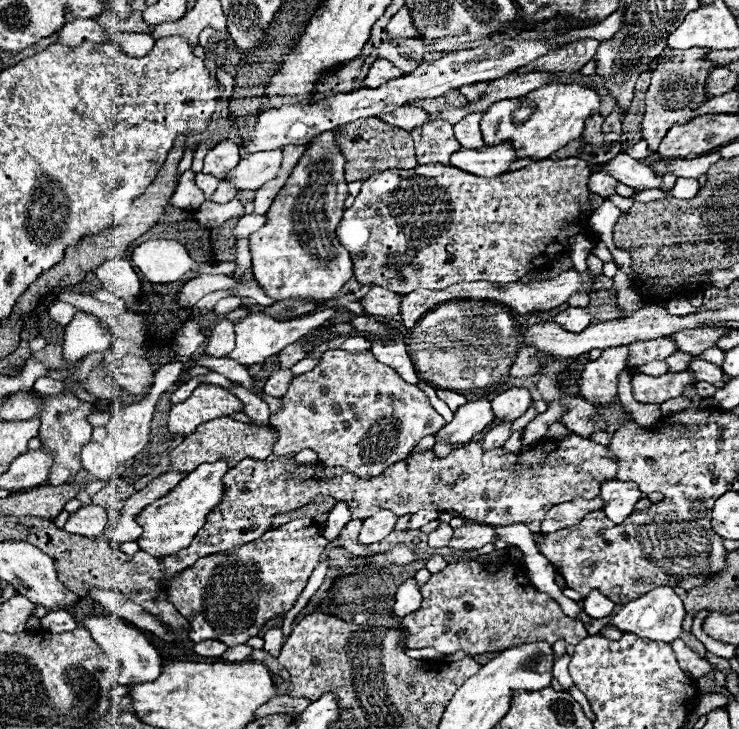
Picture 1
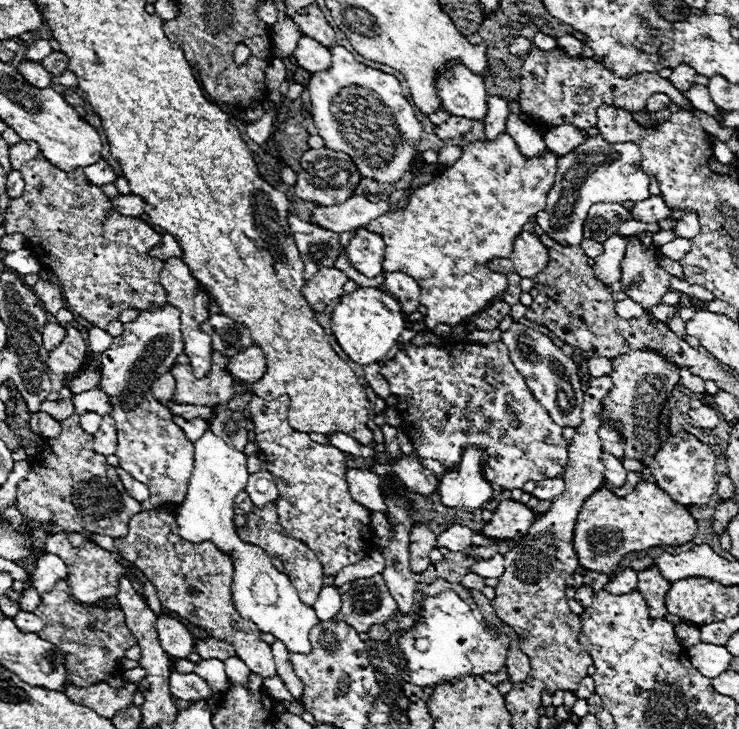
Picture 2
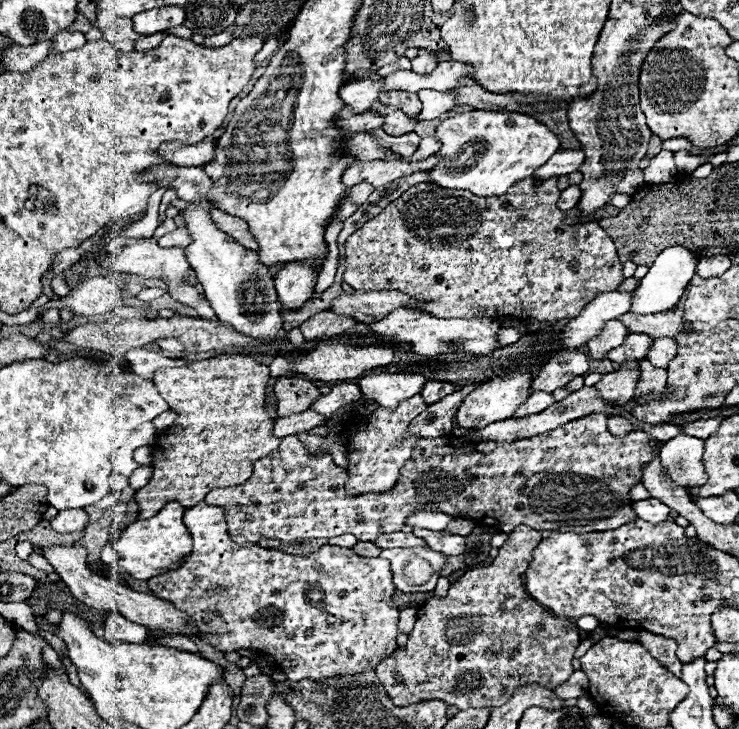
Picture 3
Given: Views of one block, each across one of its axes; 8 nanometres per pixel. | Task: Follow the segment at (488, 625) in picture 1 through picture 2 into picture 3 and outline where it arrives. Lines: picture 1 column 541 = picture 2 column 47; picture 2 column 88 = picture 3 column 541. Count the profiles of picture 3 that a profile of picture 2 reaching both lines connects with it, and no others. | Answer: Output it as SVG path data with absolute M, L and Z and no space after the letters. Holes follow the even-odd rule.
M518 526L512 534L508 534L506 544L500 548L490 566L468 570L450 586L446 598L430 598L420 608L406 648L396 650L394 656L380 662L376 670L388 698L396 706L408 706L420 700L444 700L448 706L456 706L458 710L494 708L504 704L504 700L508 700L508 696L512 696L512 692L520 686L540 684L544 688L556 688L568 680L568 676L574 672L574 650L580 644L578 626L568 618L558 618L556 614L544 610L524 588L524 572L540 540L542 536L538 530Z

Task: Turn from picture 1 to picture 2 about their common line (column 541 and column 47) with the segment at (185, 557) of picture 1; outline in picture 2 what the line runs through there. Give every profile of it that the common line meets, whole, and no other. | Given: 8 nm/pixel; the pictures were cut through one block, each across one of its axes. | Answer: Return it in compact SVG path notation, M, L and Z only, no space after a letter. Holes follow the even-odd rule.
M70 416L62 422L62 432L56 438L46 440L42 446L42 452L38 454L38 460L32 462L32 470L28 472L26 480L18 484L18 510L24 518L34 522L52 522L50 532L94 532L94 534L106 534L106 536L126 536L128 534L128 522L130 518L140 512L140 502L128 496L126 488L122 486L116 470L108 466L106 458L96 454L92 450L94 438L86 434L76 416Z

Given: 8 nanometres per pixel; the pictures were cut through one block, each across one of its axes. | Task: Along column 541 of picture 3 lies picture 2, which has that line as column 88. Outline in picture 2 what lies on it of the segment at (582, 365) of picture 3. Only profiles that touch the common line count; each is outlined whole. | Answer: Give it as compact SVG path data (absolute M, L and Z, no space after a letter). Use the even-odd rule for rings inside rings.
M94 362L94 364L88 366L88 370L80 372L80 374L68 384L68 388L70 388L72 394L82 394L82 392L88 392L88 390L96 388L96 386L98 386L98 380L100 380L100 370L98 370L98 362Z

